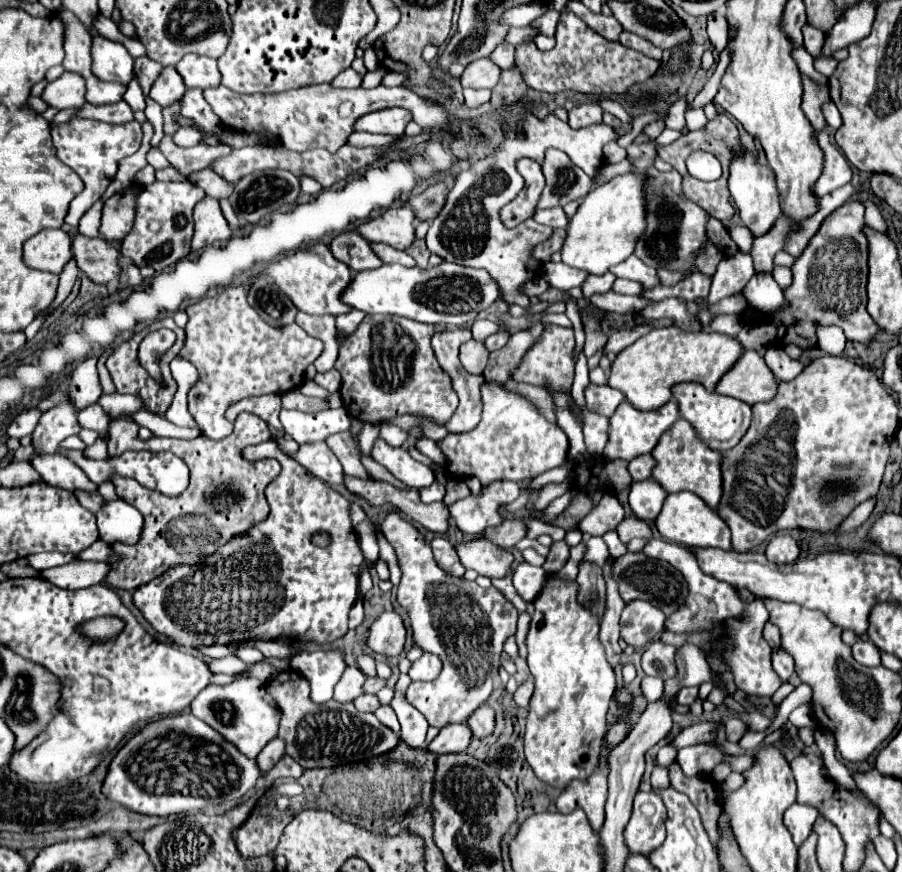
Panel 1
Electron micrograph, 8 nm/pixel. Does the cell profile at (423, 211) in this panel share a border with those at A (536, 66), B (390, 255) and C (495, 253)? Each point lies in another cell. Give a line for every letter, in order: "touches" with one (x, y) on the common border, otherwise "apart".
A: apart
B: apart
C: touches (443, 204)

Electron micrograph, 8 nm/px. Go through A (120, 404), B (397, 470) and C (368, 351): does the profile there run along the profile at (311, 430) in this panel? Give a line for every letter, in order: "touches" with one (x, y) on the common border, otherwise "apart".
A: apart
B: apart
C: touches (347, 412)

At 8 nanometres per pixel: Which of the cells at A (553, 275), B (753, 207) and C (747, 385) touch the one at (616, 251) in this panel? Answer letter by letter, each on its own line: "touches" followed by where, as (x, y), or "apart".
A: touches (575, 267)
B: apart
C: apart

